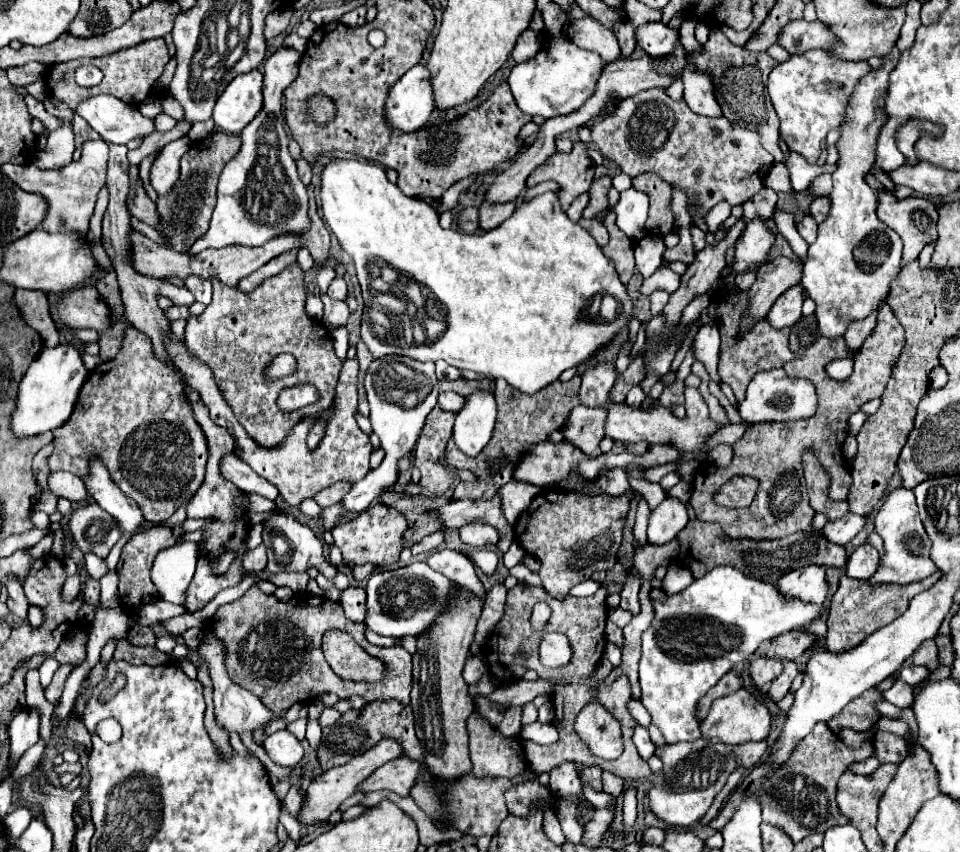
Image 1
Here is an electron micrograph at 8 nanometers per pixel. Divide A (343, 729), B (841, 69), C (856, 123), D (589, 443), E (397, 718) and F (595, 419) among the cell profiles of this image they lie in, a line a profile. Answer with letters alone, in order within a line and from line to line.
A E
B
C
D F

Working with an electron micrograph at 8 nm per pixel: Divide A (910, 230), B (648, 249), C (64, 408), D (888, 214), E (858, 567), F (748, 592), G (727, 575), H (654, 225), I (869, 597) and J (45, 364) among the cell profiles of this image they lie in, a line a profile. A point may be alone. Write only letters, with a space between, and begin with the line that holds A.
A D
B
C J
E
F G
H
I

